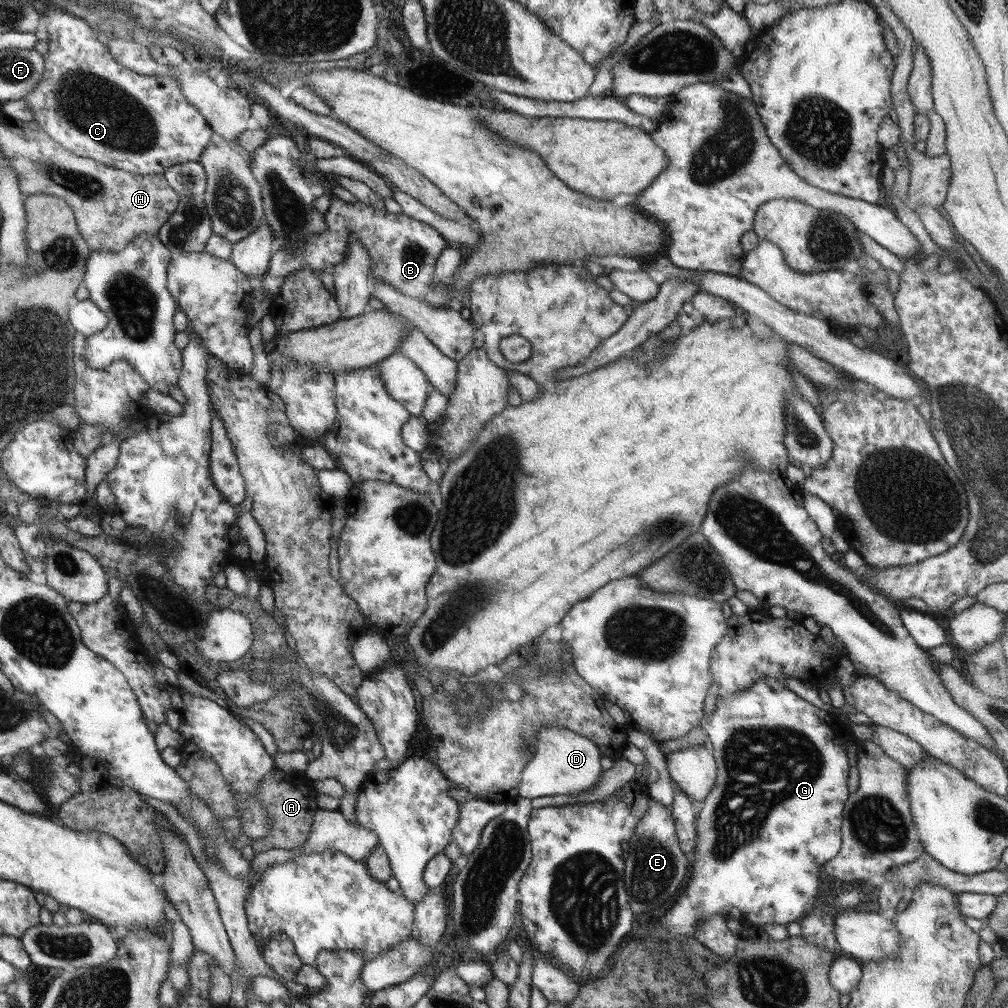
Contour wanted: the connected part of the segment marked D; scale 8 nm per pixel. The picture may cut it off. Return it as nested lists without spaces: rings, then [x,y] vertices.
[[[543,726],[537,732],[536,751],[522,771],[519,797],[576,796],[593,790],[602,776],[602,757],[596,744],[584,737],[560,726]]]

